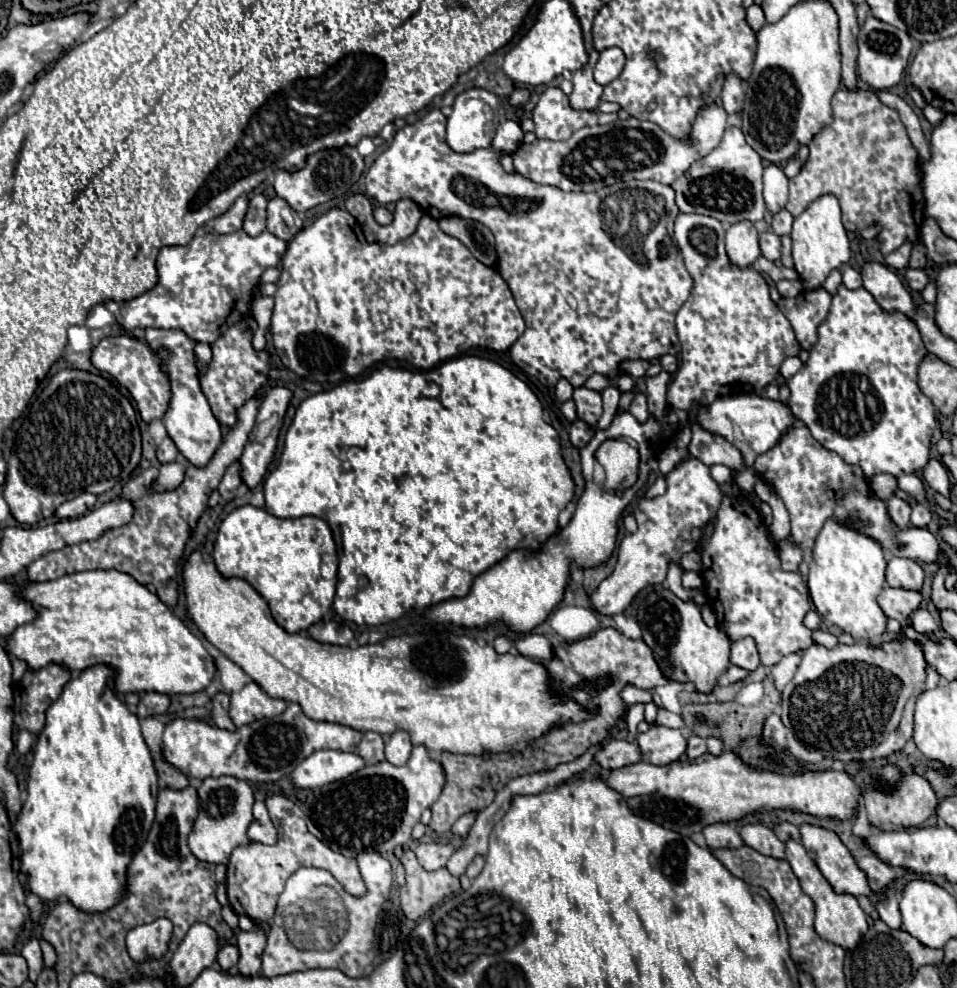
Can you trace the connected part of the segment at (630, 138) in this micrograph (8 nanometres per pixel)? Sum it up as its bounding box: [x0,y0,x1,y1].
[512,102,728,192]

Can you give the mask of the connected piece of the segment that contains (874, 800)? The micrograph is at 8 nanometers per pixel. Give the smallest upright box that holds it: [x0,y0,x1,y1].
[862,766,938,828]

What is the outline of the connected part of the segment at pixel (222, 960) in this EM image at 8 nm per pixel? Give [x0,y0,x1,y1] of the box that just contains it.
[218,944,238,972]

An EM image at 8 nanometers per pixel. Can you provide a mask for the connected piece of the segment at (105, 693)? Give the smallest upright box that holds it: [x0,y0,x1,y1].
[14,666,158,912]

